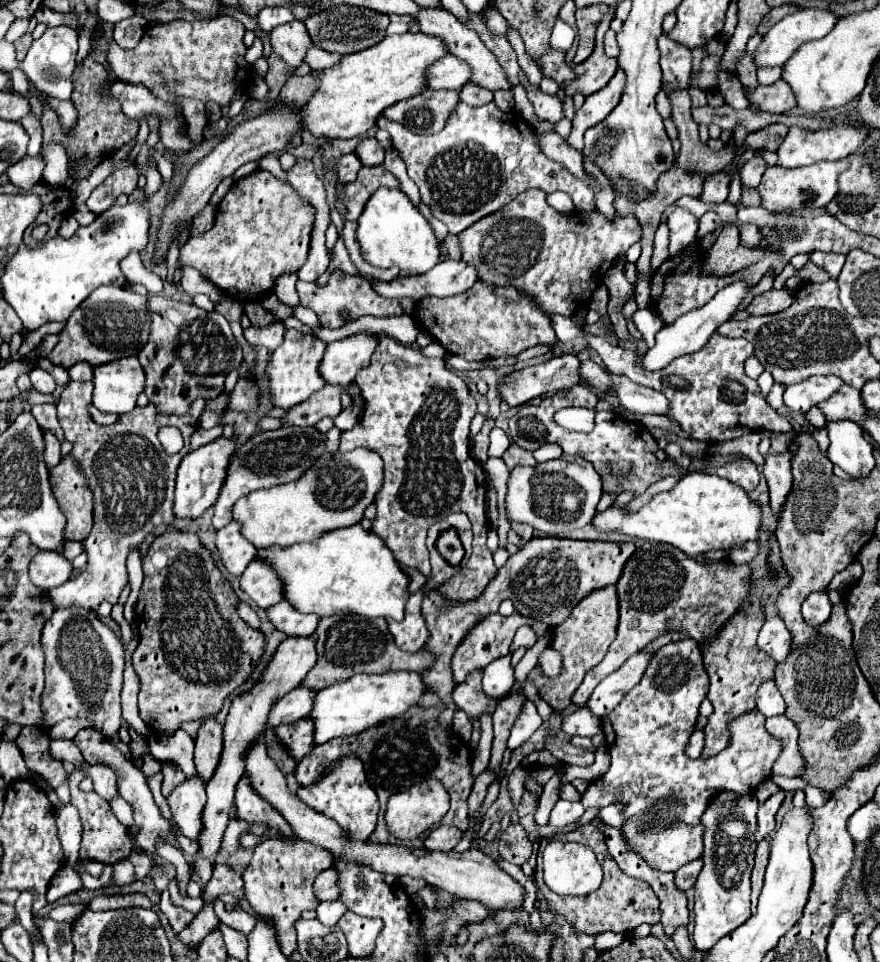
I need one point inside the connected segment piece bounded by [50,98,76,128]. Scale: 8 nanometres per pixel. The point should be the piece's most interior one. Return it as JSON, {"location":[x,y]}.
{"location":[65,111]}

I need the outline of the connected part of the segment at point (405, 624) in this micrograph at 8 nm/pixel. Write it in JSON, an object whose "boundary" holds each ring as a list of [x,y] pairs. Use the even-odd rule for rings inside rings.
{"boundary":[[[418,590],[414,594],[410,594],[410,598],[406,602],[406,608],[404,608],[406,612],[404,612],[404,620],[402,622],[388,620],[388,630],[394,636],[396,646],[400,650],[404,650],[404,652],[422,650],[422,644],[428,638],[426,622],[424,622],[424,616],[420,612],[422,596],[424,596],[424,590]]]}

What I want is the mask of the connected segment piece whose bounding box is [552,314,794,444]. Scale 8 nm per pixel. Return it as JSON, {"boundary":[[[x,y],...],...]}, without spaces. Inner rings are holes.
{"boundary":[[[554,314],[552,322],[560,342],[582,335],[589,342],[590,348],[600,354],[604,366],[610,372],[626,374],[628,378],[632,378],[632,382],[662,392],[670,400],[672,408],[666,416],[672,422],[678,422],[684,430],[692,428],[690,438],[698,442],[722,444],[740,438],[742,432],[758,432],[758,430],[790,432],[794,428],[786,416],[778,416],[778,412],[766,404],[756,380],[744,374],[744,360],[754,352],[750,342],[746,342],[744,338],[726,338],[716,332],[702,350],[672,360],[664,370],[648,372],[642,370],[640,364],[634,364],[632,352],[610,344],[606,338],[591,335],[583,328],[581,330],[574,322],[574,318],[564,318]]]}

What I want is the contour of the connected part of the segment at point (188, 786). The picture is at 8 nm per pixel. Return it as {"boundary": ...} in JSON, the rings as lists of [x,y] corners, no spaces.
{"boundary":[[[198,774],[186,782],[182,782],[168,798],[168,804],[172,806],[172,816],[176,824],[180,826],[182,834],[194,842],[198,842],[198,836],[202,832],[202,810],[206,806],[206,792],[204,784],[198,778]]]}

